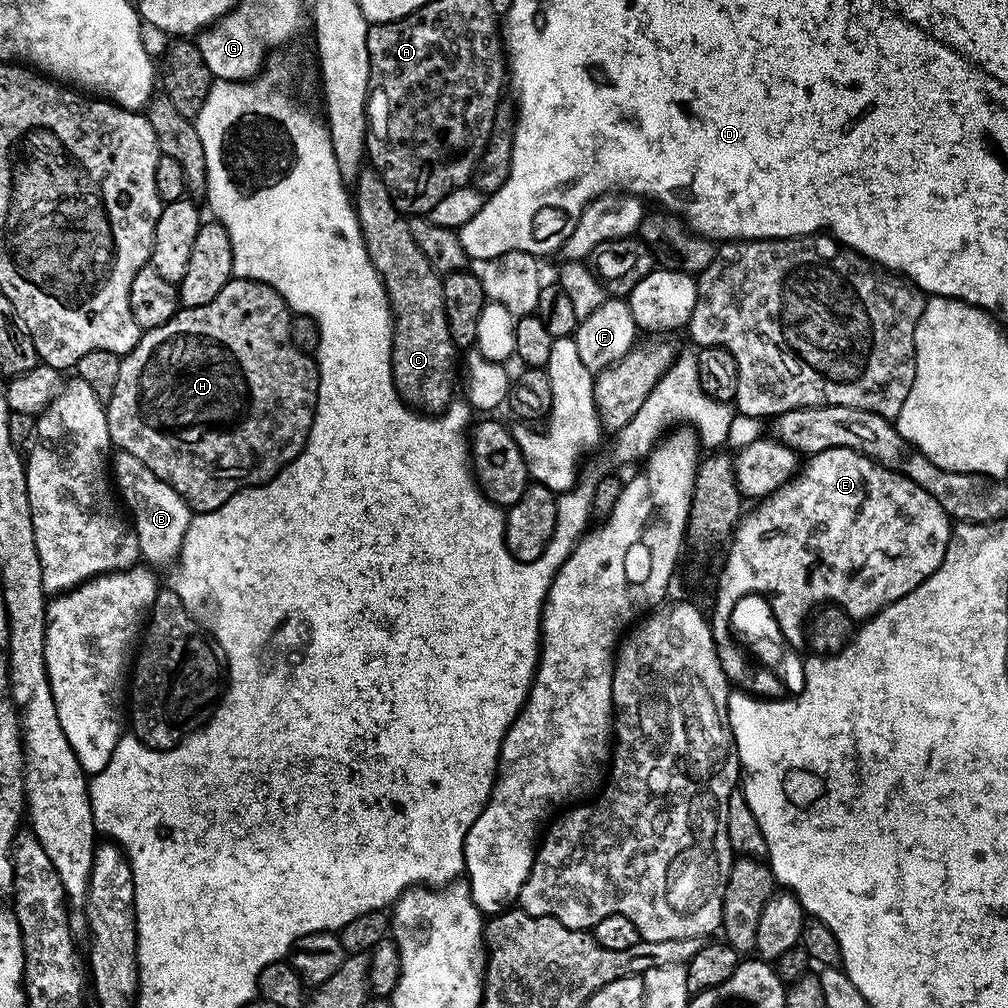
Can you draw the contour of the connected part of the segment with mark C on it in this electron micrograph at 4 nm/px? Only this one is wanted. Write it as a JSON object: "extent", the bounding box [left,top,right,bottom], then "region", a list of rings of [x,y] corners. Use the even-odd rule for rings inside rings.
{"extent":[354,166,458,414],"region":[[[371,166],[362,167],[354,182],[354,207],[368,257],[384,283],[392,310],[394,386],[409,408],[425,414],[443,413],[458,392],[458,349],[446,326],[441,273],[435,272],[426,262],[426,254],[418,250],[408,220],[396,209],[386,182]]]}

